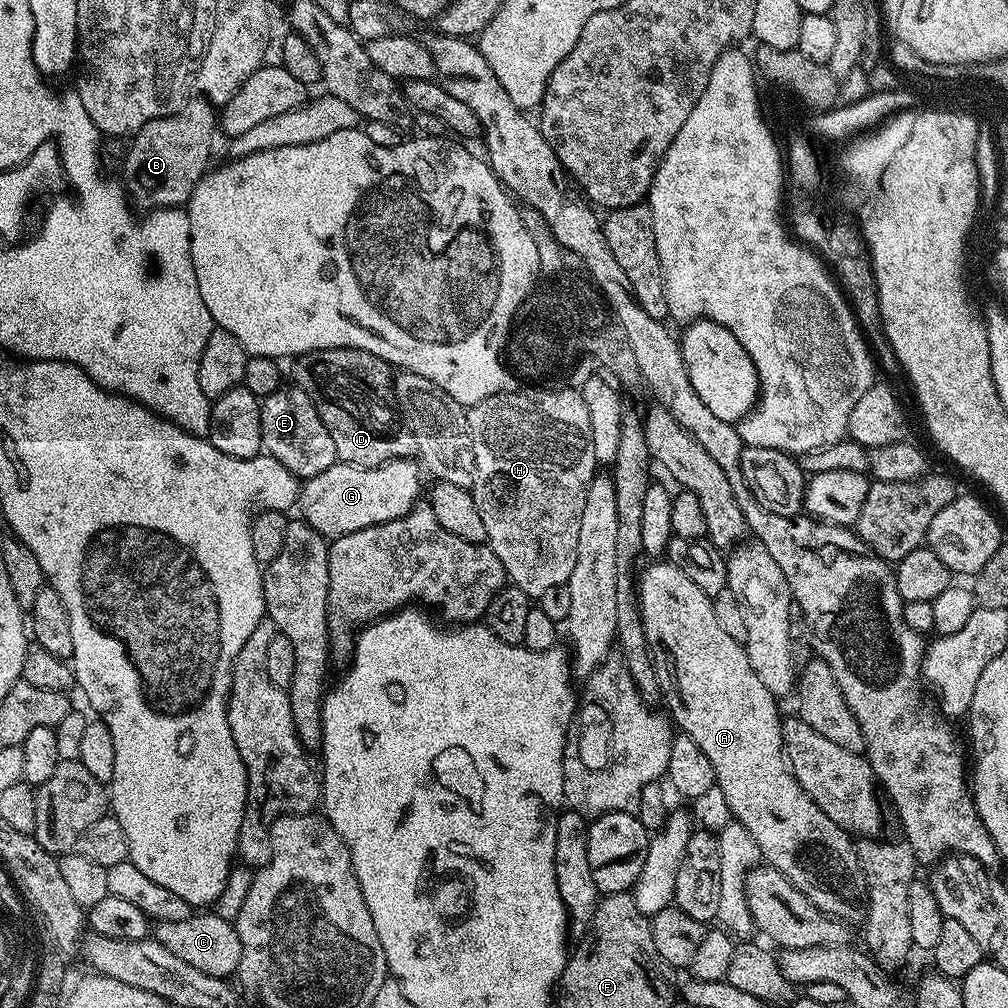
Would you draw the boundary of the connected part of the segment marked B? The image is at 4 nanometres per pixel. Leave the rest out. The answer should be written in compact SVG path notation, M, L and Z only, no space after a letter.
M193 98L174 114L146 122L146 126L142 126L131 137L132 145L128 144L123 153L124 180L122 179L122 184L127 195L135 203L137 200L144 210L179 208L187 205L194 186L198 186L200 177L209 171L208 159L212 156L212 139L215 136L218 136L218 112L213 104L203 98Z

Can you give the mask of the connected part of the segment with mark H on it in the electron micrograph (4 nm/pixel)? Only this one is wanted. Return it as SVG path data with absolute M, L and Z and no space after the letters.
M572 386L499 392L468 408L468 425L472 431L476 467L470 491L474 498L474 506L478 506L478 514L486 525L486 543L494 554L498 554L498 562L502 562L505 577L530 598L539 598L546 594L550 586L567 584L570 574L574 571L574 562L578 562L578 530L582 526L582 509L586 507L586 490L590 490L590 482L598 475L598 461L594 452L594 442L591 440L590 413L586 408L586 402L583 401L582 392Z

